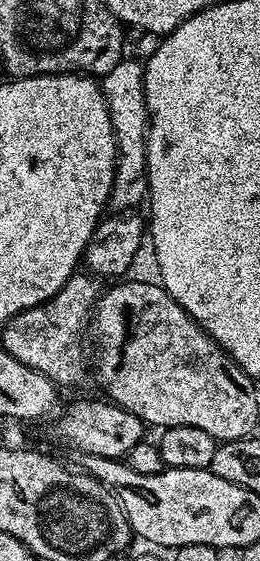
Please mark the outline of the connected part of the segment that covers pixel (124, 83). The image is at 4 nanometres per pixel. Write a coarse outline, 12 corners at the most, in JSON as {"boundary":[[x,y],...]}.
{"boundary":[[122,58],[100,77],[117,168],[112,207],[149,191],[145,69]]}

